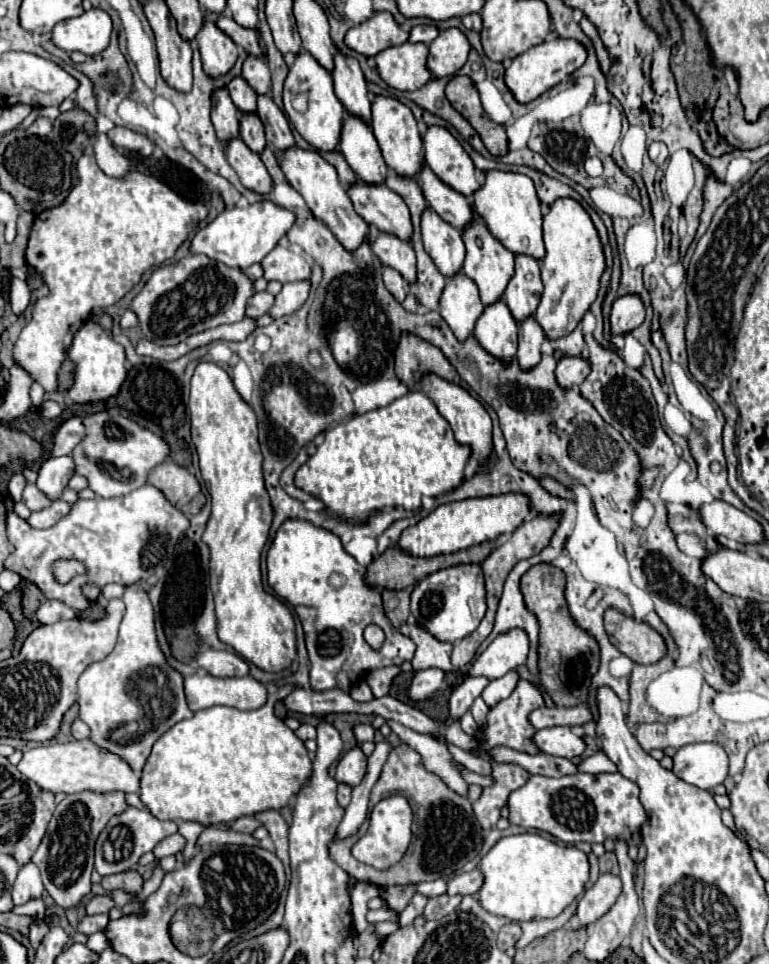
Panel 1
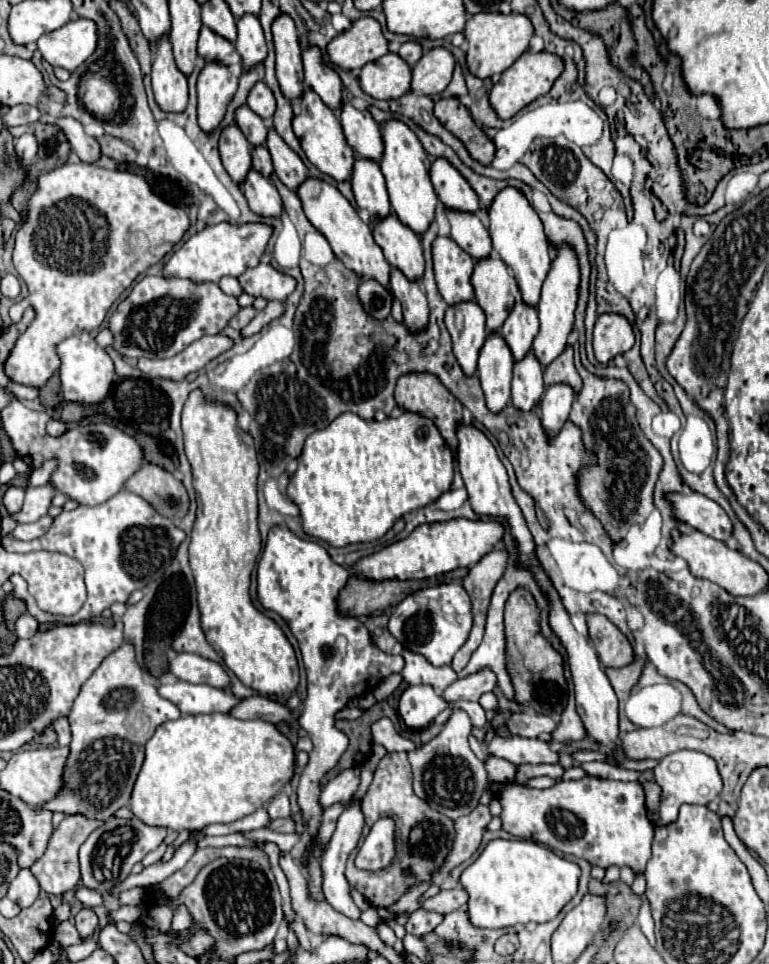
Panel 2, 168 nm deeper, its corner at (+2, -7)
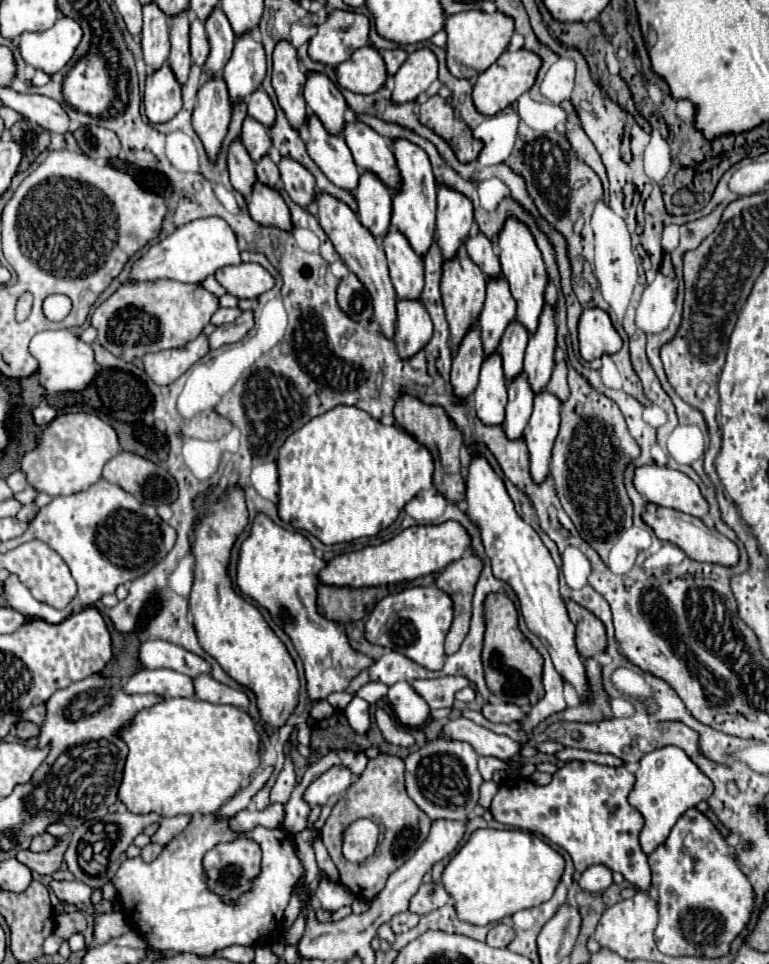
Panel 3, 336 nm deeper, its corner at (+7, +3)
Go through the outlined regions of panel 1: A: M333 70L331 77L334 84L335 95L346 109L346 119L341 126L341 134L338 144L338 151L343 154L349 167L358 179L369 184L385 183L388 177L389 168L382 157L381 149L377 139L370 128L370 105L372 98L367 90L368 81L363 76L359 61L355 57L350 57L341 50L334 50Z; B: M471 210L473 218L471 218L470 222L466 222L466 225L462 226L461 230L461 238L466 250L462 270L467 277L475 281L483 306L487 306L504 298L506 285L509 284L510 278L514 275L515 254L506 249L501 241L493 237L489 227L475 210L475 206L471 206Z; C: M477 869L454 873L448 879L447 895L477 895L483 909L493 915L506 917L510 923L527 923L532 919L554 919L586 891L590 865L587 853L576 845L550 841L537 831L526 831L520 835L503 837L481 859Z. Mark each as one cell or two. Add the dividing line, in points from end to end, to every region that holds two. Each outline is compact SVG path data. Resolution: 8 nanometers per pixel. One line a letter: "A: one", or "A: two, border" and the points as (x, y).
A: two, border (346, 112), (358, 114), (369, 124)
B: one
C: two, border (477, 868), (484, 877), (477, 894)

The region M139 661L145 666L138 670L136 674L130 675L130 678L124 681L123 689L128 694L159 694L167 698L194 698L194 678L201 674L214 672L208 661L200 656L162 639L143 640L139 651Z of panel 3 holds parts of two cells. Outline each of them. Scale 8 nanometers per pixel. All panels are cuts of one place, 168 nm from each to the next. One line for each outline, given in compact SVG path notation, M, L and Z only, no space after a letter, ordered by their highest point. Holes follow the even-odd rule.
M162 639L143 640L139 651L139 661L146 669L167 669L197 678L201 674L214 672L208 661L200 656Z
M144 669L124 681L128 694L159 694L167 698L194 698L194 679L186 674L167 669Z

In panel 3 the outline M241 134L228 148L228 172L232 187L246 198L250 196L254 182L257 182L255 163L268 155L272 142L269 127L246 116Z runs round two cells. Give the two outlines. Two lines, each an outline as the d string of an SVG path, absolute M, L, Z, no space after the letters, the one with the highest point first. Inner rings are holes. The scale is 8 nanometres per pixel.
M246 116L241 131L239 138L246 146L247 154L250 154L250 158L255 163L268 155L269 148L272 145L269 127L262 125L261 122L254 121L254 118L250 116Z
M236 138L228 148L228 172L232 187L246 198L250 196L254 182L257 182L255 162L247 154L240 138Z

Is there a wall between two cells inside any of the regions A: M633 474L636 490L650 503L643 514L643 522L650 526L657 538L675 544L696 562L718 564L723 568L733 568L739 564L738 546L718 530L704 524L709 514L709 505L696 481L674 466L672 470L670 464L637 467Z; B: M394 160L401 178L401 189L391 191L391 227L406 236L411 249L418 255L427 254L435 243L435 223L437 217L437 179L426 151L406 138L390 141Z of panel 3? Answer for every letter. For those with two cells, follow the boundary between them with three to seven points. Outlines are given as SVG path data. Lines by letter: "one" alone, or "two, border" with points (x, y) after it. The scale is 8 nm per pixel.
A: two, border (650, 504), (678, 509), (704, 520)
B: one

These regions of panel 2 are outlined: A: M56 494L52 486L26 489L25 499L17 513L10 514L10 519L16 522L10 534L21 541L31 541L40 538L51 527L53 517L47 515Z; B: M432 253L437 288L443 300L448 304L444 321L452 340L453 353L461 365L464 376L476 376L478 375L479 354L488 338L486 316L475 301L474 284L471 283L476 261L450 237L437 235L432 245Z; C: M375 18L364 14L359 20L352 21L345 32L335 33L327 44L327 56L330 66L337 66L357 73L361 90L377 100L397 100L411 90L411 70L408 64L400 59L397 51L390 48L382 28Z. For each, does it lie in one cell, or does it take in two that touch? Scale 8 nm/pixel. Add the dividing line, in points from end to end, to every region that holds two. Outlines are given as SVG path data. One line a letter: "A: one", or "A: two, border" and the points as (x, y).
A: two, border (46, 515), (39, 517), (35, 521), (16, 524)
B: two, border (474, 301), (460, 302), (448, 307)
C: two, border (390, 49), (387, 53), (373, 61), (367, 61), (356, 72)

